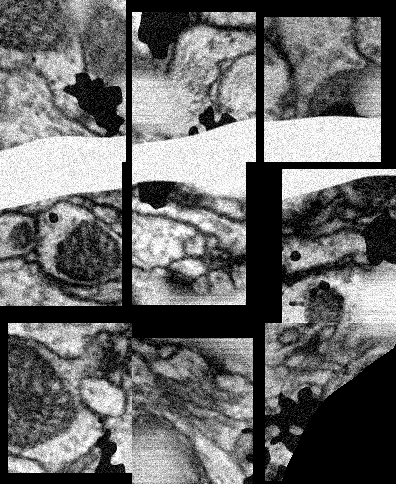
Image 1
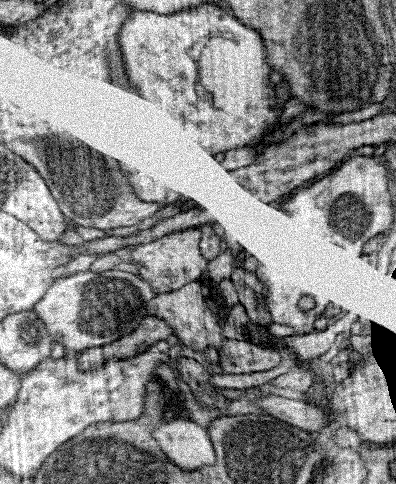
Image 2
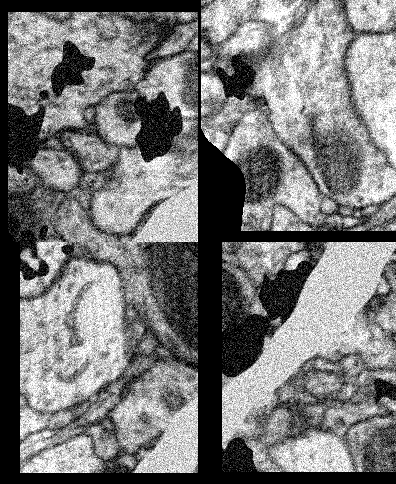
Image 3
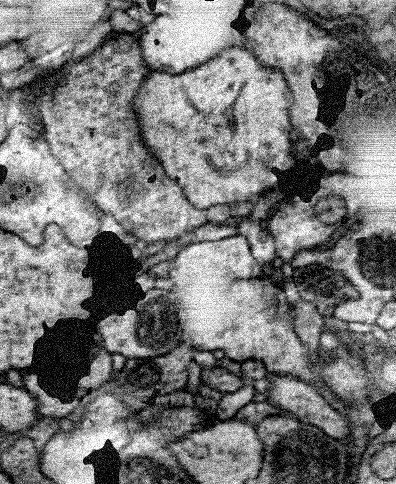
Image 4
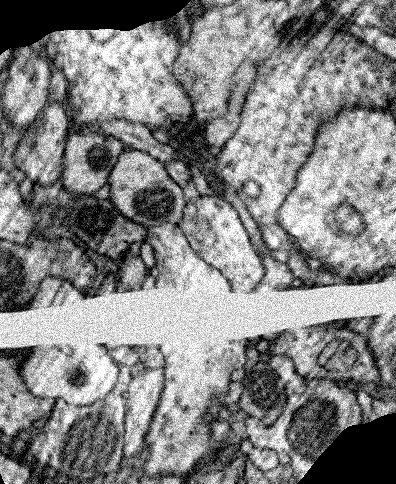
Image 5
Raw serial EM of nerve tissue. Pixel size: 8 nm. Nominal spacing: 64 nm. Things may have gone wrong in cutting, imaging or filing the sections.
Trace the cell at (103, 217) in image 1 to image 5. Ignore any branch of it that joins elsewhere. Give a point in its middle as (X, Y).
(179, 173)

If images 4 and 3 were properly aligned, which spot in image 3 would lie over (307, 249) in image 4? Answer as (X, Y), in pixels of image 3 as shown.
(151, 440)

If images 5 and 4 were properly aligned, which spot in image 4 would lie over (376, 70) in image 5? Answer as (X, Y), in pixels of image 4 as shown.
(108, 64)

